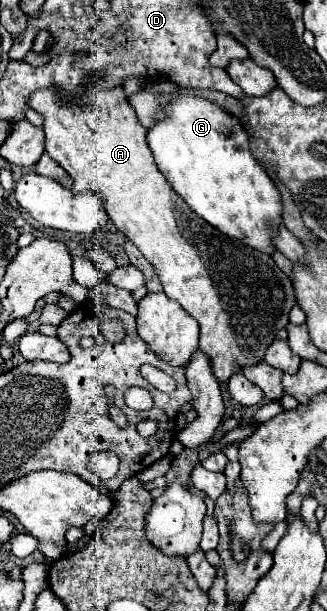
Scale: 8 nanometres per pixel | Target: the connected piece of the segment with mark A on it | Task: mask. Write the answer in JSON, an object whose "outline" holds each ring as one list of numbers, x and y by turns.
{"outline":[[51,88,37,90,31,94,29,106,43,114,45,124,45,150,59,162,73,178,73,192,97,192,107,208,109,218,153,264,163,292,177,300,201,326,199,348,211,358,213,372,219,382,227,382,231,374,239,372,241,366,255,364,263,358,267,346,275,340,277,332,289,324,289,312,295,306,295,292,289,276,273,262,265,252,259,252,241,240,229,238,201,216,197,216,169,186,161,170,157,168,153,154,145,142,147,128,137,120,135,110,129,106,127,96,121,88,97,92,97,100,87,108,61,106]]}

